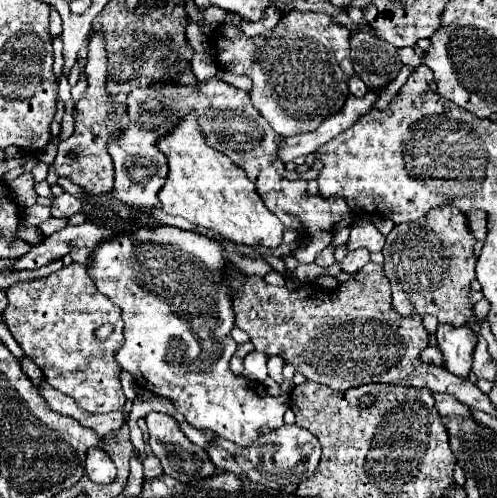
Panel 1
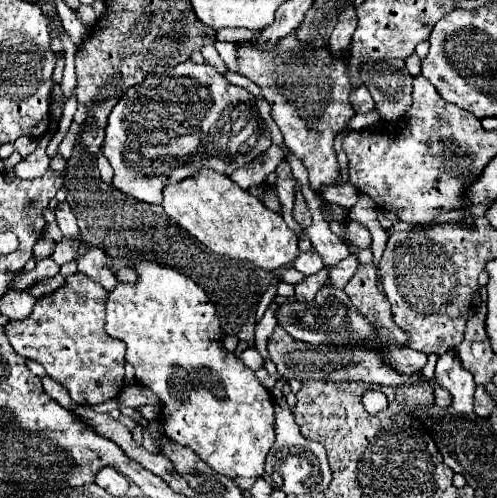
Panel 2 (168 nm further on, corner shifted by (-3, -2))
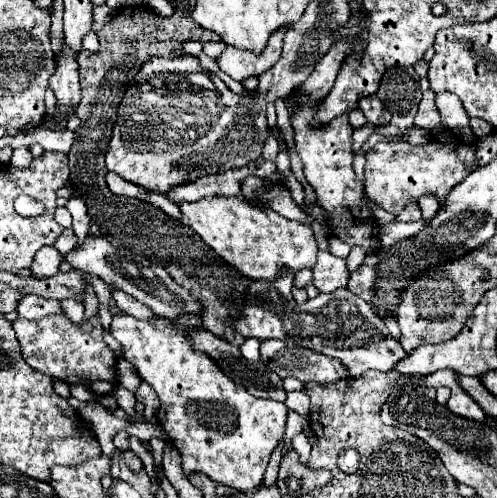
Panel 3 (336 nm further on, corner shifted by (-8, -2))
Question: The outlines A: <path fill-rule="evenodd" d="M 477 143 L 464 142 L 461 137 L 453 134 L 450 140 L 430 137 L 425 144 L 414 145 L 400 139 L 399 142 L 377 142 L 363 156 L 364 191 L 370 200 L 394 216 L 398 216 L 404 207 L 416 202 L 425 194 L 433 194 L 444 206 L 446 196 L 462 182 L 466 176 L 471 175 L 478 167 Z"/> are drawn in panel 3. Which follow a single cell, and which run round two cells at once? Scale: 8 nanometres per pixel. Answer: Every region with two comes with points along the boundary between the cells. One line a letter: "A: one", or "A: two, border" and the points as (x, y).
A: one

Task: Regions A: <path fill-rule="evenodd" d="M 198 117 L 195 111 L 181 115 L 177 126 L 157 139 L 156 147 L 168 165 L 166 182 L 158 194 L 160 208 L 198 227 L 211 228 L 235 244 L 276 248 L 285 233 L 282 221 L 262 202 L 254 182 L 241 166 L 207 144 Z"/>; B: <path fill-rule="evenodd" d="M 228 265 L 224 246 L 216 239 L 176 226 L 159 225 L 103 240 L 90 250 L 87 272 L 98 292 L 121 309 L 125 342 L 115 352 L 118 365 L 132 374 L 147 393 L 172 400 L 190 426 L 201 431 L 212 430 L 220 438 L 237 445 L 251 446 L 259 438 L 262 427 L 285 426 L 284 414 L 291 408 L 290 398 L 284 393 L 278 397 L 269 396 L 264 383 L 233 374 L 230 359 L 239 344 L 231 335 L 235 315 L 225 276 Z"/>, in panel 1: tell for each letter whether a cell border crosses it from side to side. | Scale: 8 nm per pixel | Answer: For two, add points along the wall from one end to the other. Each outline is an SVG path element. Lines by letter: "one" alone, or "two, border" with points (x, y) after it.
A: one
B: one

